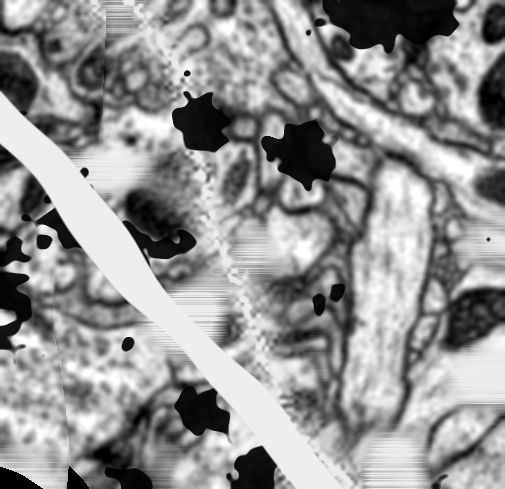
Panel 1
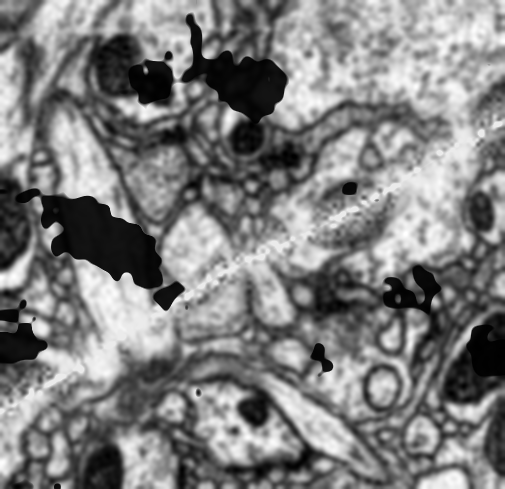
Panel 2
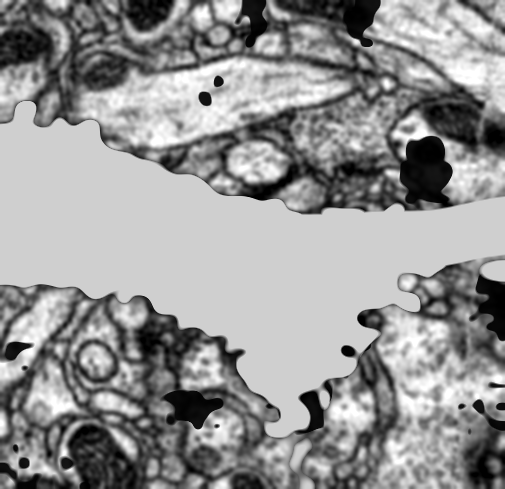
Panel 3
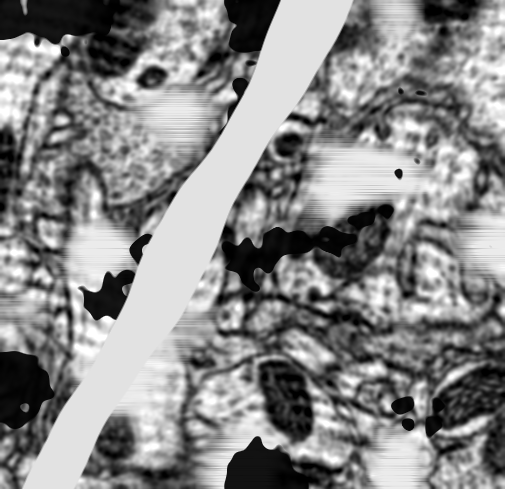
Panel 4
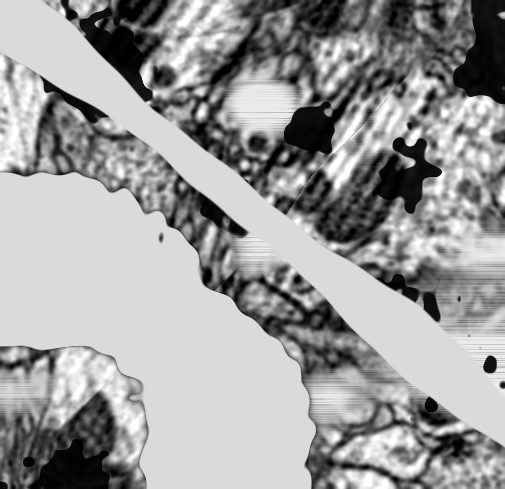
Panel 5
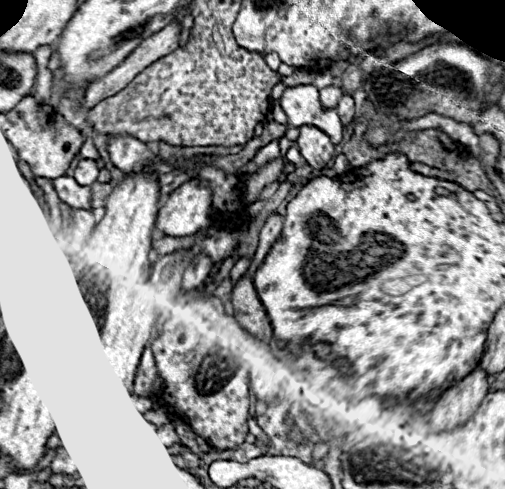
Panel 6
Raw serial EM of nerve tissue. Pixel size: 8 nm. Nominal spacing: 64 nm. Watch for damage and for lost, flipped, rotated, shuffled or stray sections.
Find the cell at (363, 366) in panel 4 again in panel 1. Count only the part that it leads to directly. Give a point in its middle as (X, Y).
(296, 88)

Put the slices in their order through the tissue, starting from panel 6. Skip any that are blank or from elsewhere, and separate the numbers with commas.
6, 5, 4, 3, 2, 1

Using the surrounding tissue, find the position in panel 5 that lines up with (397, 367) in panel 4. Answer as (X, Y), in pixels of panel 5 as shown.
(372, 362)

